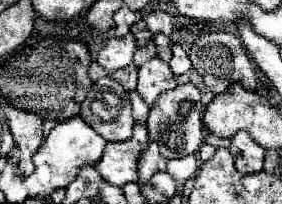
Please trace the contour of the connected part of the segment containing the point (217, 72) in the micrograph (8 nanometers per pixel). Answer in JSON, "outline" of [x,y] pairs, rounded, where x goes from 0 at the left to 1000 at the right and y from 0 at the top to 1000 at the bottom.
{"outline":[[[738,162],[702,181],[674,240],[674,299],[759,466],[794,456],[823,407],[851,407],[872,436],[908,426],[908,348],[901,348],[894,289],[865,250],[801,240],[801,162]]]}

